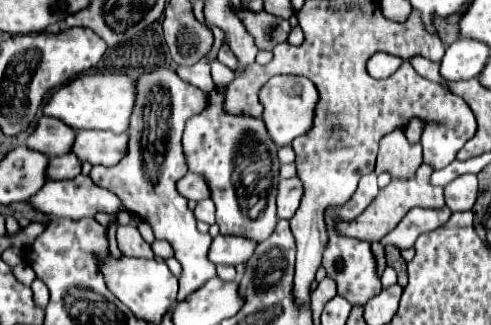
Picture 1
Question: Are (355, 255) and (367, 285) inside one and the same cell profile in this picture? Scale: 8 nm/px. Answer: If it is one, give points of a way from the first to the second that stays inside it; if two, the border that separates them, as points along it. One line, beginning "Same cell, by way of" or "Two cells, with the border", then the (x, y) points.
Same cell, by way of (368, 265)

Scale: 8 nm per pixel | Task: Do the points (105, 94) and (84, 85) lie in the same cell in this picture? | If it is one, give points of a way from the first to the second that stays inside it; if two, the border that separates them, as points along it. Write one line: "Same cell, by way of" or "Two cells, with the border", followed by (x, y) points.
Same cell, by way of (98, 82)

